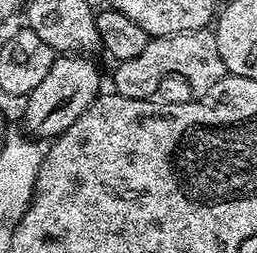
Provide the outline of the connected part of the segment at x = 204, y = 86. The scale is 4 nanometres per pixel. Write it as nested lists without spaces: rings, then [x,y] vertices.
[[[213,27],[200,30],[188,30],[171,36],[156,36],[150,39],[143,52],[136,58],[117,61],[114,72],[113,91],[124,98],[133,100],[149,100],[150,88],[158,88],[165,76],[179,76],[195,97],[201,98],[227,76],[224,58],[220,58],[220,49],[216,46],[216,34]]]

